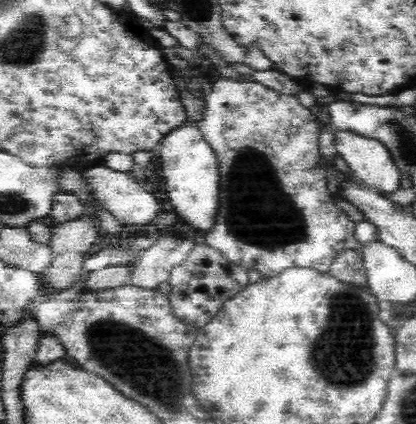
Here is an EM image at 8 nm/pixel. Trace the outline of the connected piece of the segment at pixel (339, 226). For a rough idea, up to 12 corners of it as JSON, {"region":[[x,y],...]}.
{"region":[[219,80],[206,246],[263,279],[362,253],[316,115]]}

